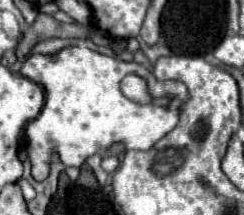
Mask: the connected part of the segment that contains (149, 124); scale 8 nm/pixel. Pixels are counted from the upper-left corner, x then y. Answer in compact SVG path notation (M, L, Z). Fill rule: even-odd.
M69 46L57 56L35 54L23 64L21 74L45 90L45 106L41 108L41 114L25 128L29 144L27 156L31 160L35 180L47 178L53 150L59 152L65 166L81 166L89 156L99 150L107 150L113 142L123 142L125 148L131 150L149 150L177 126L179 104L183 104L187 96L187 88L181 82L159 82L149 70L135 62L119 62L117 58L79 46ZM127 74L141 76L147 82L153 100L165 94L171 96L171 106L163 108L157 104L137 104L125 98L119 84Z

